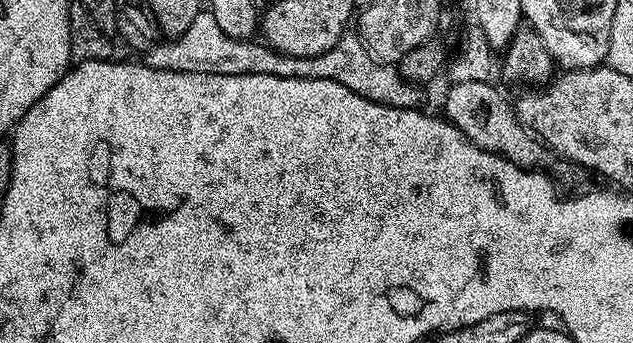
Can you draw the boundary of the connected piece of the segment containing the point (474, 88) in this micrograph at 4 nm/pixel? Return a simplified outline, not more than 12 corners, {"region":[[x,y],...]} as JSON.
{"region":[[455,82],[445,118],[527,169],[552,152],[493,82]]}

